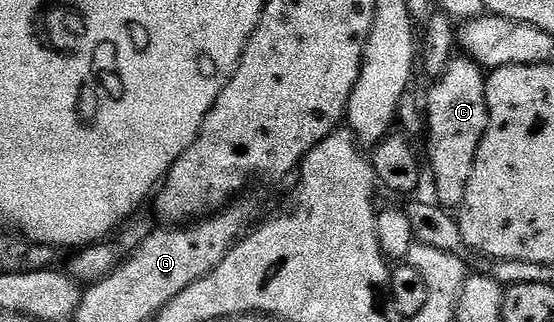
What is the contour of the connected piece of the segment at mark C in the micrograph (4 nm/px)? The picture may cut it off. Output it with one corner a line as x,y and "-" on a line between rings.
454,58
449,61
449,68
446,70
446,72
444,72
443,75
440,76
436,81
436,83
434,83
437,85
435,85
434,88
429,92
429,112
427,108
427,132
429,128
429,160
427,156
427,164
428,167
429,164
431,167
433,167
433,188
435,191
437,191
437,197
435,197
436,203
446,210
460,209
463,198
467,194
467,182
471,178
471,170
475,166
475,158
477,157
477,151
479,150
479,142
483,138
483,134
485,133
485,131
487,130
487,126
489,125
489,106
488,100
485,97
486,81
486,73
483,71
480,64
477,64
475,63
475,61
468,58

